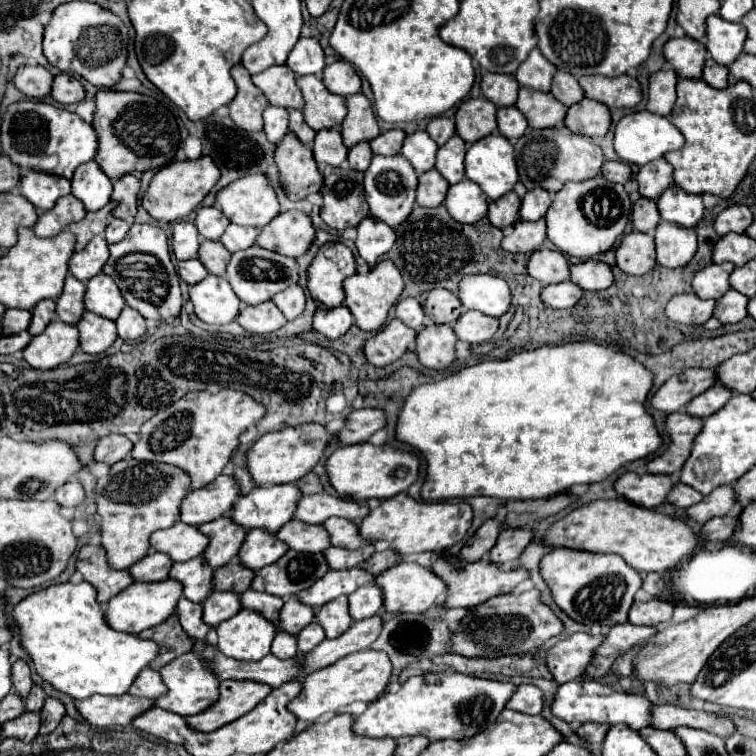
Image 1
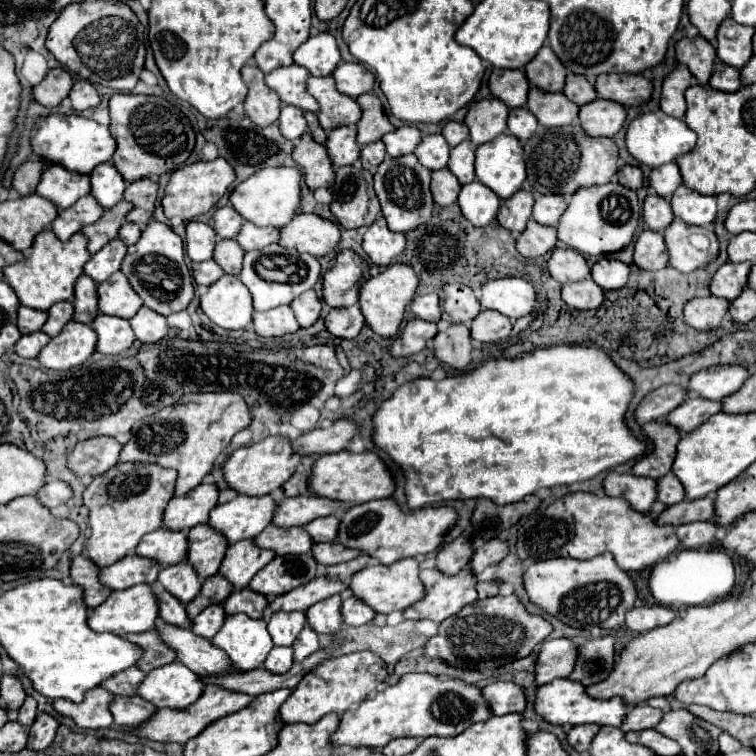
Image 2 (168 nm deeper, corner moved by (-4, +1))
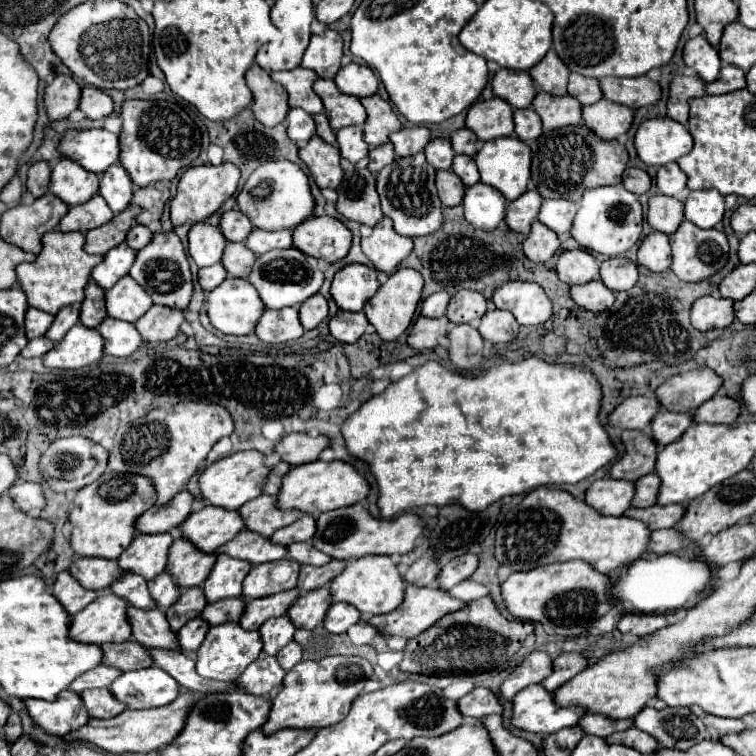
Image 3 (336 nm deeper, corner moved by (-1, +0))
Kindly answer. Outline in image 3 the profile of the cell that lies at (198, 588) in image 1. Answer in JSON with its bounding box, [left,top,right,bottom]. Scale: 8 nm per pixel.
[147,571,181,611]

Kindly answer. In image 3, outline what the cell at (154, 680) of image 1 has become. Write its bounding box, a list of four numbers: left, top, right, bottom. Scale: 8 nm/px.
[71,665,121,693]

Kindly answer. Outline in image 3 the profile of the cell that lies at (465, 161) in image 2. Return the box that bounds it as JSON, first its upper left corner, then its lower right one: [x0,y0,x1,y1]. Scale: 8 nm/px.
[453,155,479,187]

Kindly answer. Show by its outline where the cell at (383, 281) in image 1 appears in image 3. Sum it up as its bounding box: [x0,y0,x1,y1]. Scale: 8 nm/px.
[363,269,423,341]

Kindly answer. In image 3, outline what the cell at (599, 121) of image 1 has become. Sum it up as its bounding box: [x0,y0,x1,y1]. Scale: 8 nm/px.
[583,99,633,139]

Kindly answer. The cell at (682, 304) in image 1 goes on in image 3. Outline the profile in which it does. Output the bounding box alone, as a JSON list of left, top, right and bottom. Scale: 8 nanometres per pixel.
[691,297,735,331]

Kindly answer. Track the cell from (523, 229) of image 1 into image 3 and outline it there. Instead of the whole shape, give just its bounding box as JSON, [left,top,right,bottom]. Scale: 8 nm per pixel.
[523,221,559,263]

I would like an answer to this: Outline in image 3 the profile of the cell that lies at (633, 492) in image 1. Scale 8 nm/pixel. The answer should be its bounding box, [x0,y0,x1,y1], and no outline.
[585,477,635,515]

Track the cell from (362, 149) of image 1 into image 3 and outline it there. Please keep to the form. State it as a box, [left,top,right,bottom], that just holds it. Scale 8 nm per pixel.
[369,143,395,173]

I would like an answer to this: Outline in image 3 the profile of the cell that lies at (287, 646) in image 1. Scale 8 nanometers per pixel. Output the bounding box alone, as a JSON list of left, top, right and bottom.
[235,653,285,695]

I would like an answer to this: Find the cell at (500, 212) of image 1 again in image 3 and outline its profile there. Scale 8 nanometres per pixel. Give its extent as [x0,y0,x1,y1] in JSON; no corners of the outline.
[505,191,543,235]

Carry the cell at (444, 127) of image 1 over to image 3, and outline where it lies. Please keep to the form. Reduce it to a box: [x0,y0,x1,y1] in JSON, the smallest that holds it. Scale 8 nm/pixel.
[451,127,479,157]

